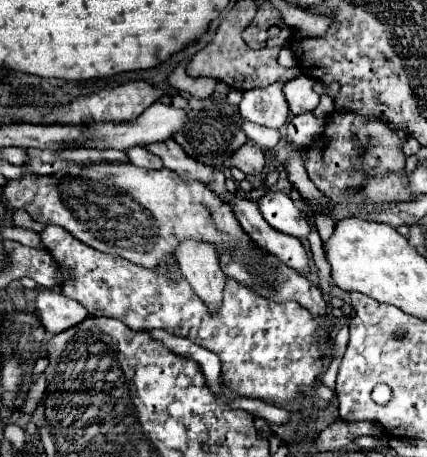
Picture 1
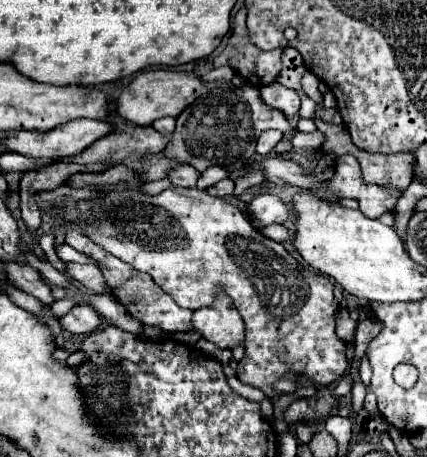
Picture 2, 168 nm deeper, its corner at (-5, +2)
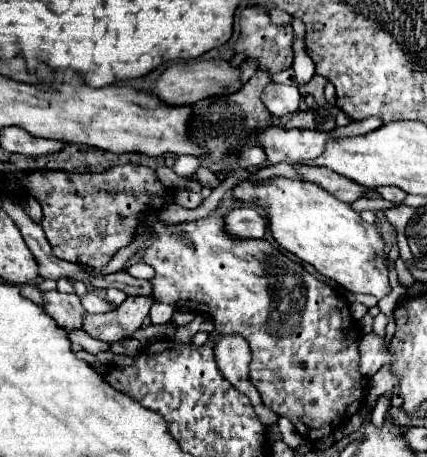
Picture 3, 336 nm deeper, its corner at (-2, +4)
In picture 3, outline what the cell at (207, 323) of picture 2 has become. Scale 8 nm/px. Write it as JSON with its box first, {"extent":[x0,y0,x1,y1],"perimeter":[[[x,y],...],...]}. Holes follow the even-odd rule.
{"extent":[214,333,278,425],"perimeter":[[[236,333],[218,335],[216,343],[214,343],[214,355],[216,355],[216,363],[218,363],[218,369],[222,371],[222,375],[230,381],[230,385],[234,389],[238,389],[240,393],[244,393],[252,401],[252,405],[254,405],[256,413],[260,415],[260,419],[264,421],[264,425],[276,423],[278,415],[262,405],[260,393],[250,383],[250,377],[248,377],[248,361],[250,361],[248,341]]]}

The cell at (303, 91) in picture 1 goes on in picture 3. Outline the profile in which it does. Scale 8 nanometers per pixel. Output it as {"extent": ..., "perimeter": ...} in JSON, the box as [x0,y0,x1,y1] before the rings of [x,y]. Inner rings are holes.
{"extent":[262,83,300,117],"perimeter":[[[270,83],[262,93],[262,101],[274,117],[288,117],[298,111],[300,93],[298,93],[296,85],[288,87],[288,85]]]}

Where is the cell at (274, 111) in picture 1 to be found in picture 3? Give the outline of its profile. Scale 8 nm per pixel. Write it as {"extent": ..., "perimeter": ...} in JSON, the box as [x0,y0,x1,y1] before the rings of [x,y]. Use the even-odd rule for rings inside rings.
{"extent":[240,145,266,169],"perimeter":[[[256,145],[256,147],[250,147],[248,151],[244,151],[244,153],[242,153],[240,165],[242,165],[244,169],[248,169],[248,167],[256,167],[256,165],[264,163],[264,159],[266,159],[266,153],[264,153],[264,149]]]}

